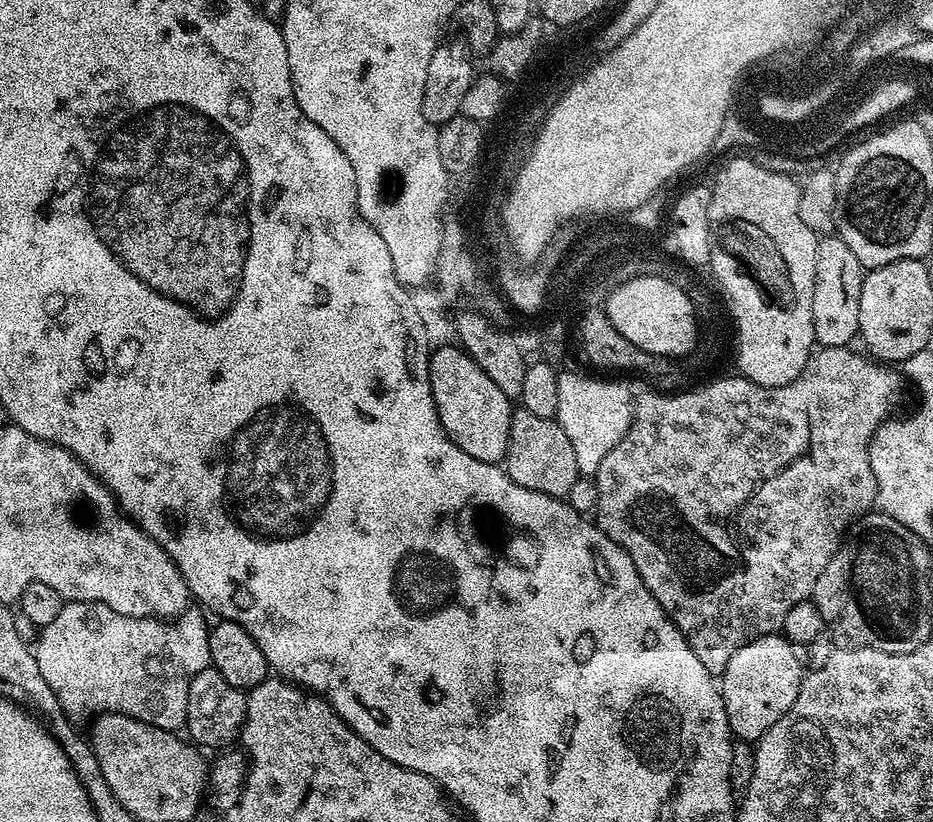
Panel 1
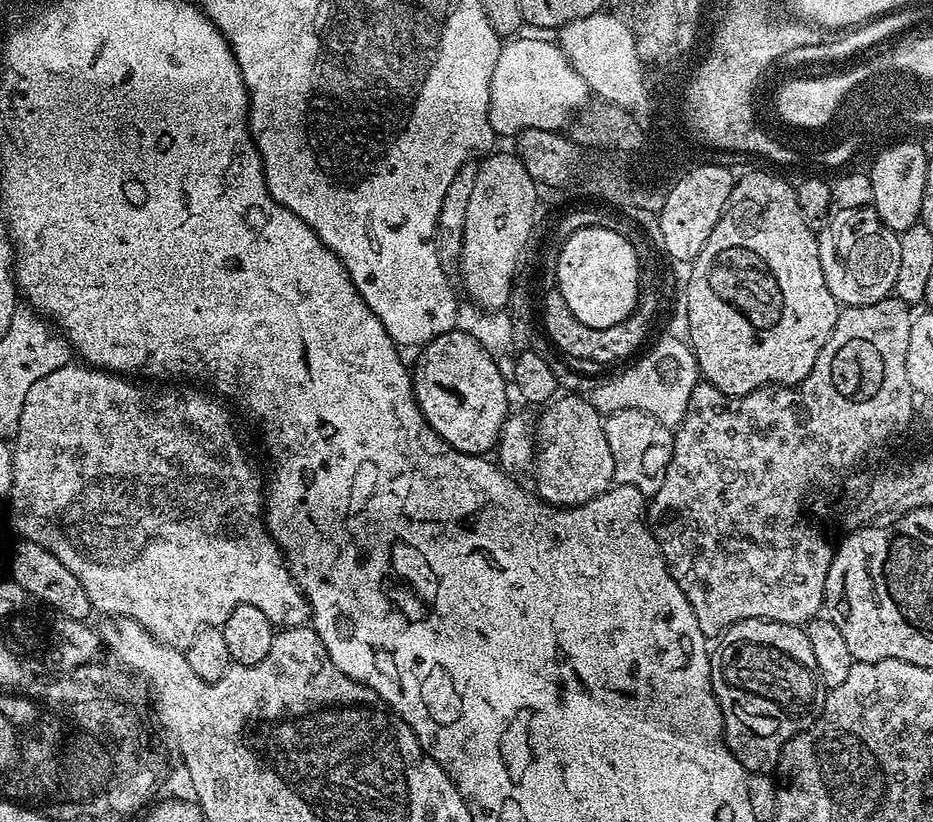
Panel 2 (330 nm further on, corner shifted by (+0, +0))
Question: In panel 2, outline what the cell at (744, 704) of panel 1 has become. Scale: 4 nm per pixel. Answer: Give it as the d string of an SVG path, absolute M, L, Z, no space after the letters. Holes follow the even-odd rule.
M743 620L724 633L722 643L720 653L717 656L715 653L711 661L712 689L724 719L724 741L745 772L771 773L779 765L789 740L804 731L813 715L811 704L818 689L818 677L810 642L804 628L794 624L779 624L777 620Z

